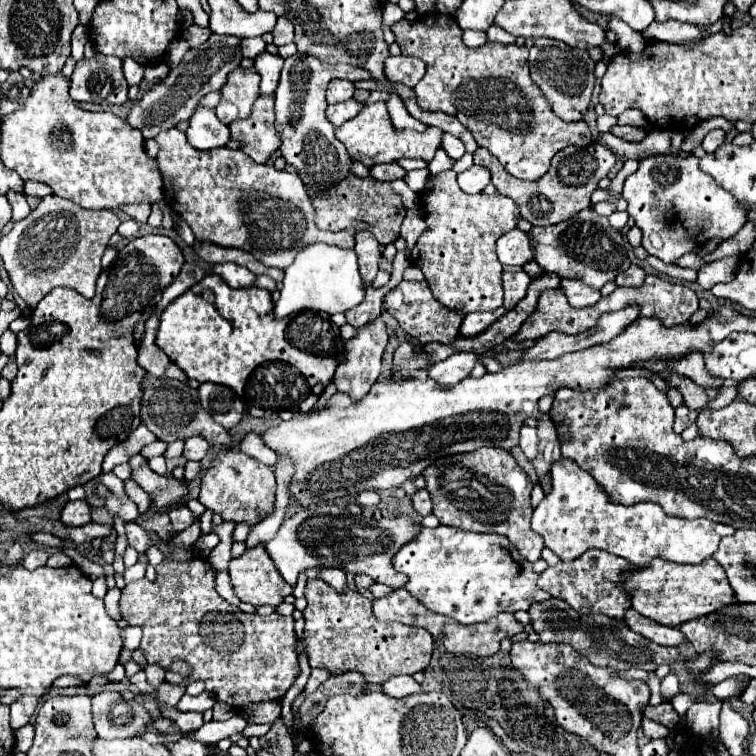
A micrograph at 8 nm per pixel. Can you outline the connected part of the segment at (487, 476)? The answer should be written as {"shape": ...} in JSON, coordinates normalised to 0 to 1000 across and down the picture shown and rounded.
{"shape":[[[636,591],[628,599],[586,604],[562,620],[562,636],[573,660],[573,681],[583,694],[668,708],[697,742],[708,745],[716,737],[718,713],[702,700],[705,671],[700,665],[700,652],[705,639],[665,594]]]}

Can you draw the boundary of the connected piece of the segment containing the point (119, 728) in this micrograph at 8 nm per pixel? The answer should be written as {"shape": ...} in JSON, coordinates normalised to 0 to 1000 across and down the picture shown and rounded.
{"shape":[[[131,917],[123,922],[123,959],[134,978],[179,975],[197,962],[192,935],[187,935],[179,925],[163,925],[163,919],[157,917]]]}

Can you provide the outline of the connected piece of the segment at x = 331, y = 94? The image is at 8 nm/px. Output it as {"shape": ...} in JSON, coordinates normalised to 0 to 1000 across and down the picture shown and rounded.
{"shape":[[[440,104],[435,110],[433,118],[433,134],[435,136],[448,136],[448,134],[459,134],[464,131],[470,123],[470,115],[464,107],[454,107],[454,104]]]}

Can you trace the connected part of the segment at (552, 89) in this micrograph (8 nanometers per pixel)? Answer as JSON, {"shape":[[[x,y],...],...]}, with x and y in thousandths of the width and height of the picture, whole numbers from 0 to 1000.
{"shape":[[[716,52],[716,60],[697,60],[697,65],[702,104],[729,134],[734,152],[739,152],[745,160],[771,160],[787,115],[787,81],[779,75],[779,70],[769,65],[755,65],[753,60],[745,60],[734,52]]]}

